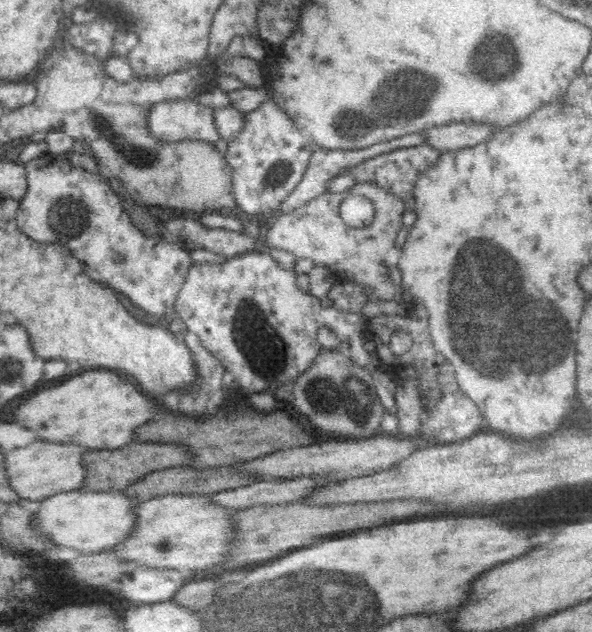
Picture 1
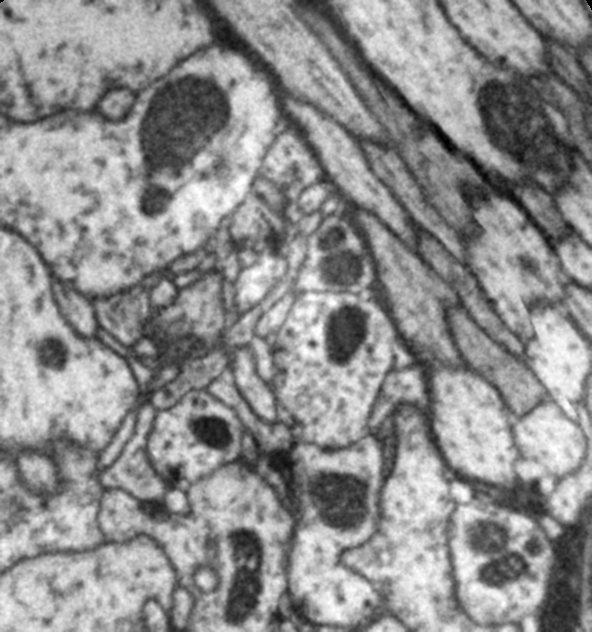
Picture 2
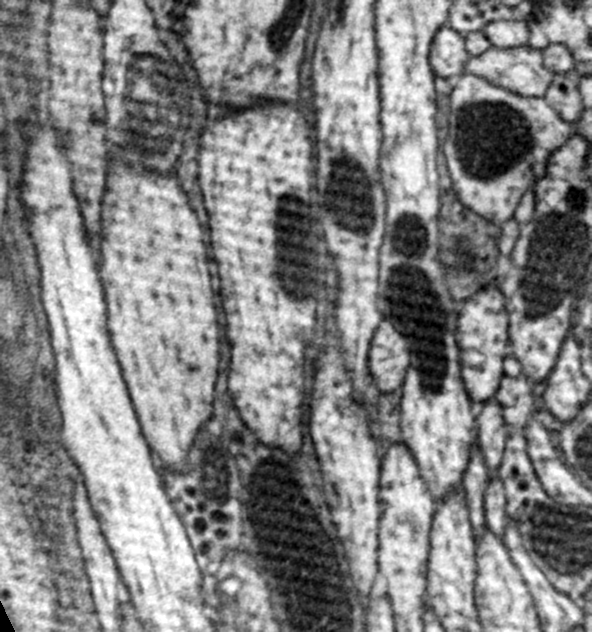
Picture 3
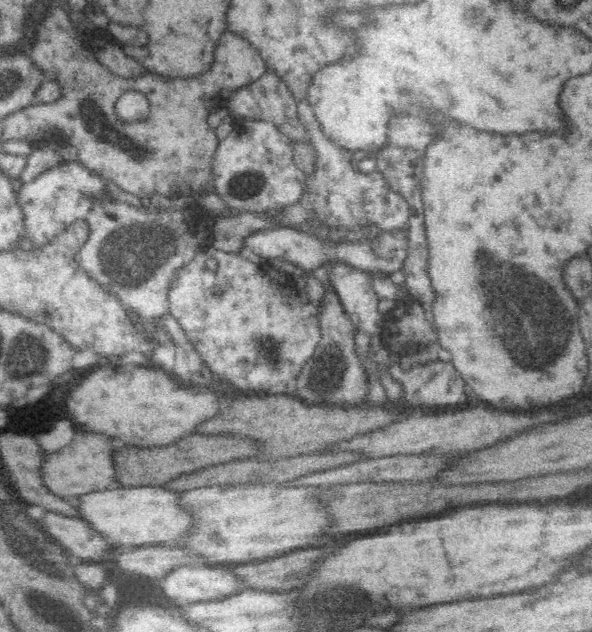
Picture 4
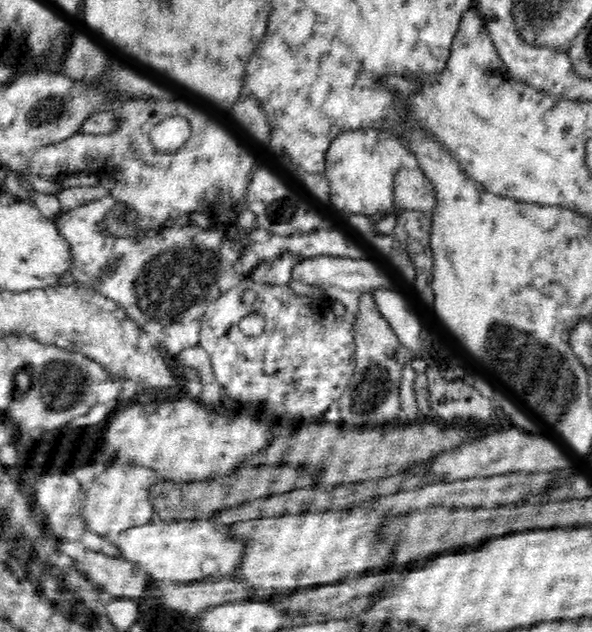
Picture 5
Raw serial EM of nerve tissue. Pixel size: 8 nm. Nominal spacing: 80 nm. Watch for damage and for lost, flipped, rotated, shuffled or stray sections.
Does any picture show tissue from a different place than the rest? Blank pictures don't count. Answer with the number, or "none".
3

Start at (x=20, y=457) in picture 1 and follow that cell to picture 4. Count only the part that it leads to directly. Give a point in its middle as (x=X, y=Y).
(x=86, y=466)

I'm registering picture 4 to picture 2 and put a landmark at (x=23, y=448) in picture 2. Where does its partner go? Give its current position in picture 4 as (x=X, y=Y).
(x=341, y=15)

